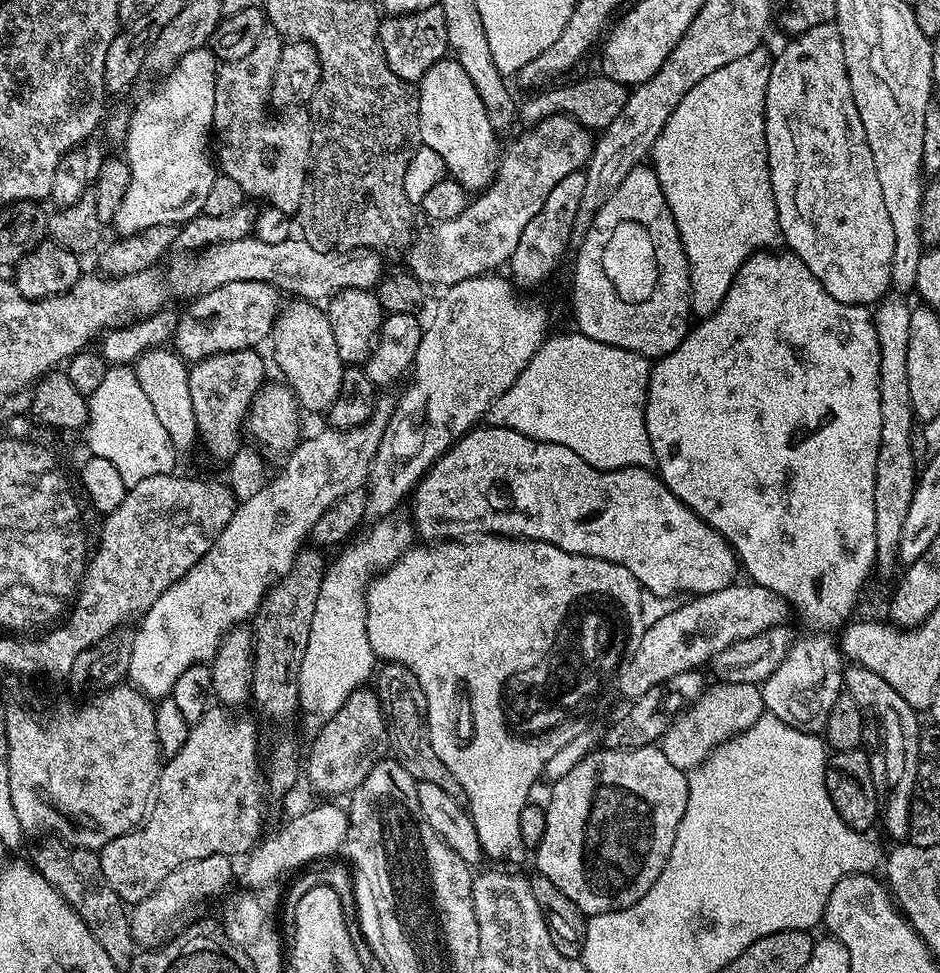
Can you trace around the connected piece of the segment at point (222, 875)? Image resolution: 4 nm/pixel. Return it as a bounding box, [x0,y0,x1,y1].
[128,854,233,946]

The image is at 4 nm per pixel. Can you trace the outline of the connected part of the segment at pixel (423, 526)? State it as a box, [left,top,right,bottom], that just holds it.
[410,426,738,598]

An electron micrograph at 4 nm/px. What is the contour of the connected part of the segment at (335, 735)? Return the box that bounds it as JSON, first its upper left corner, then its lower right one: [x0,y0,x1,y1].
[306,687,390,798]

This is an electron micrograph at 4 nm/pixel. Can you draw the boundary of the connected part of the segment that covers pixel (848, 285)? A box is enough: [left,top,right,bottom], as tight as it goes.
[764,22,894,306]

